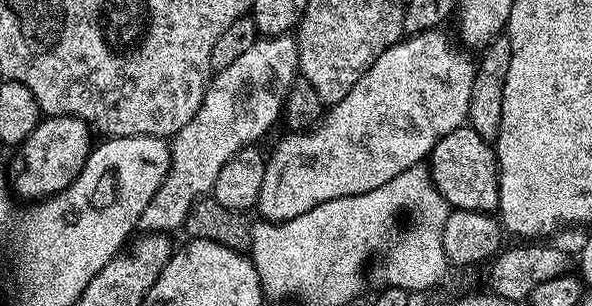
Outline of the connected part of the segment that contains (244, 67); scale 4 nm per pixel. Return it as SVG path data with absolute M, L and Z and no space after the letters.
M258 36L227 67L216 70L205 86L205 94L189 122L173 134L169 145L169 170L163 183L143 211L139 222L140 228L154 229L157 233L165 233L168 229L180 230L187 219L187 211L197 200L212 190L216 176L223 169L223 163L236 156L238 150L252 146L272 127L283 113L284 98L290 85L298 76L297 43L292 36L278 37Z

